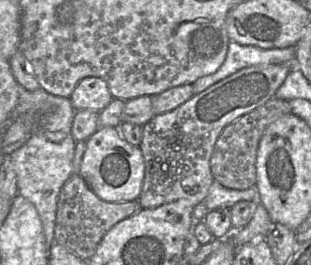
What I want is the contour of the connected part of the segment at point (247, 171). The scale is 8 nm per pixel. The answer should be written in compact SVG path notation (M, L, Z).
M272 98L226 126L218 136L210 158L210 170L214 181L226 188L235 190L255 187L256 158L260 139L272 122L291 113L291 110L287 100Z

